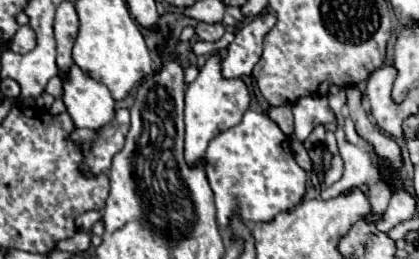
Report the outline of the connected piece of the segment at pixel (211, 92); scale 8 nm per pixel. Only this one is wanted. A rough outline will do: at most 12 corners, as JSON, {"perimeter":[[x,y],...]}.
{"perimeter":[[213,54],[185,92],[185,160],[241,122],[251,104],[241,78]]}

